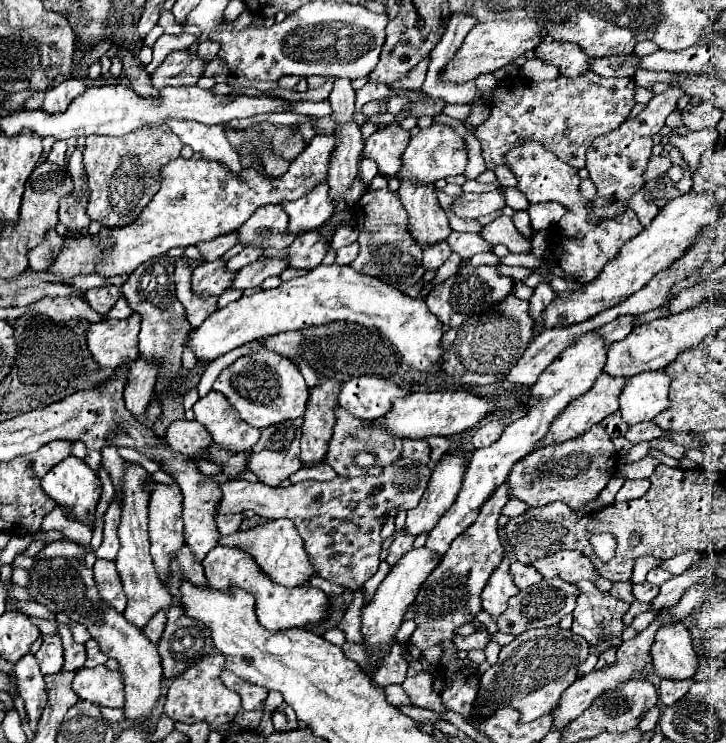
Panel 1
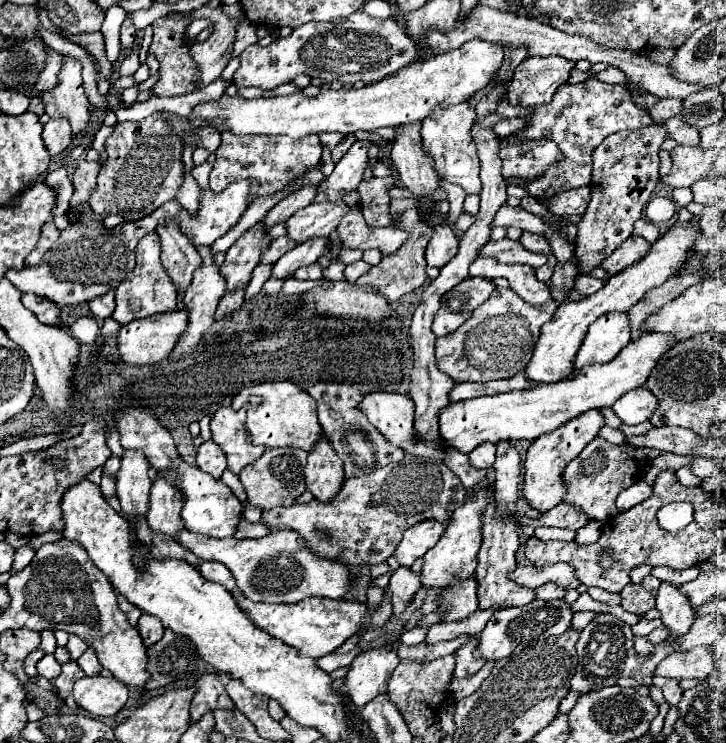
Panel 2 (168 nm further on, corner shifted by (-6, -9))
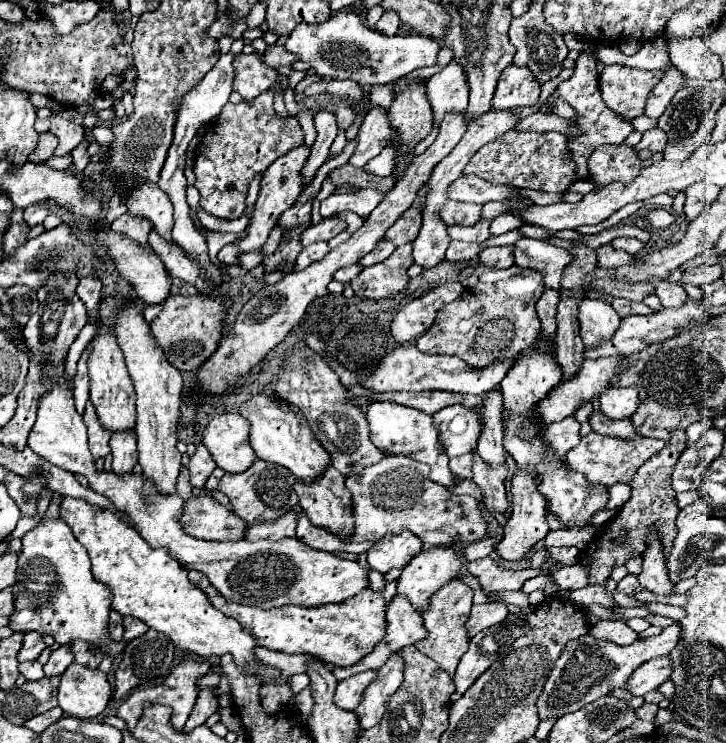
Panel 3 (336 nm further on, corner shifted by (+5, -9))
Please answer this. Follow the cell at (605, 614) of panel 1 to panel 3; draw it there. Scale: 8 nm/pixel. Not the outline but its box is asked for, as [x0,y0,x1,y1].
[537,623,681,719]

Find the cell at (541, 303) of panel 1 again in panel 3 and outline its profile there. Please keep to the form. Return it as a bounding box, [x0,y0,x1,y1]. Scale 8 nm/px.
[481,245,515,269]

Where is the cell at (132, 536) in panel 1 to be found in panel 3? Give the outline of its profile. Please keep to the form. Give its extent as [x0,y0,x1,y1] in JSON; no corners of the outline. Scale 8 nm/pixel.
[111,431,137,473]

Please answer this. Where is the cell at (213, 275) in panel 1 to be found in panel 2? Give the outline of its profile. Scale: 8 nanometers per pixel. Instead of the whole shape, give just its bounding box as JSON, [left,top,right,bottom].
[220,223,268,291]

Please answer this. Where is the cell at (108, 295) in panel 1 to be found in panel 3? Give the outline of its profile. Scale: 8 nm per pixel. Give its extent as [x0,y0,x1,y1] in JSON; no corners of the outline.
[77,279,101,313]

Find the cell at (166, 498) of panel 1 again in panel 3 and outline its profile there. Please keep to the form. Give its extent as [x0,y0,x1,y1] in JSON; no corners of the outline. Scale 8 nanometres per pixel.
[113,303,183,493]

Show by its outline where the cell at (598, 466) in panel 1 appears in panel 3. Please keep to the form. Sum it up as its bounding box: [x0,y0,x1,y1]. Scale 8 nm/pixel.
[567,433,665,487]

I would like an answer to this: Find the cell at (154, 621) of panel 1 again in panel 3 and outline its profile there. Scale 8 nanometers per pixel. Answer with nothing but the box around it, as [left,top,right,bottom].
[123,617,149,641]

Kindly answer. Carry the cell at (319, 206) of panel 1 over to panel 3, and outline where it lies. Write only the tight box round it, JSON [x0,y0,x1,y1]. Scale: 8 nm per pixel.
[349,107,397,167]

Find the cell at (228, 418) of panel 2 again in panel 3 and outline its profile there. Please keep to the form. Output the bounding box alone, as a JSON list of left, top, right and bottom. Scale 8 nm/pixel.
[203,413,257,473]

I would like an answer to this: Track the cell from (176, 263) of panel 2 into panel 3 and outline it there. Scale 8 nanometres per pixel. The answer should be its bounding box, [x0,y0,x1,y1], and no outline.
[127,183,173,241]

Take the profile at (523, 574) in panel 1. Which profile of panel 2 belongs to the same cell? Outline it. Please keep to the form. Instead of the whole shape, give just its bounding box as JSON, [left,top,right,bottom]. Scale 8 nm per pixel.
[534,583,566,599]

